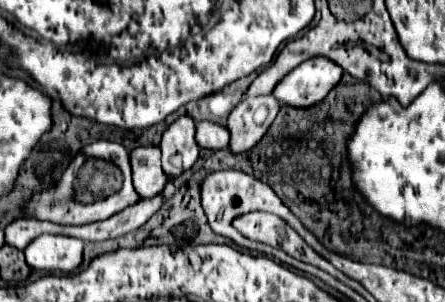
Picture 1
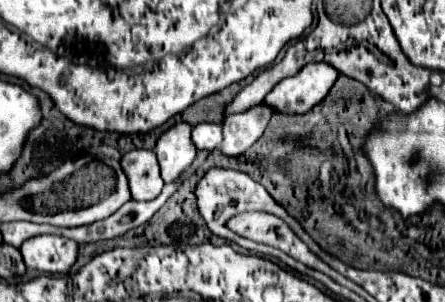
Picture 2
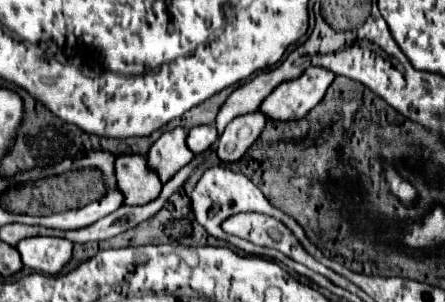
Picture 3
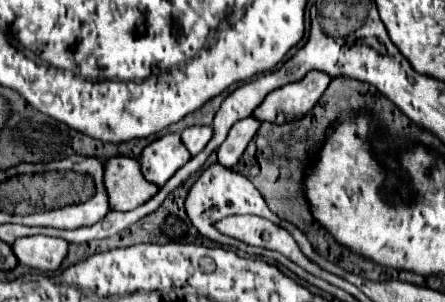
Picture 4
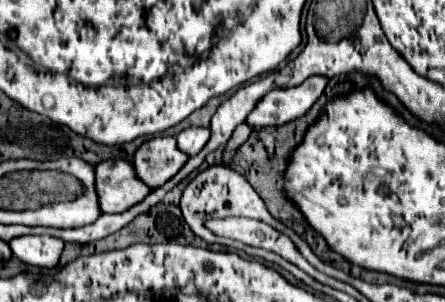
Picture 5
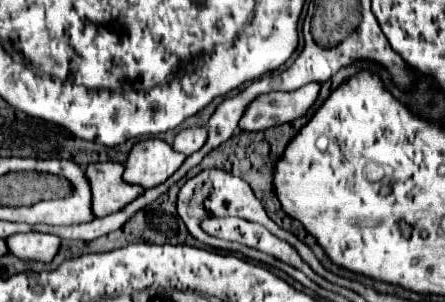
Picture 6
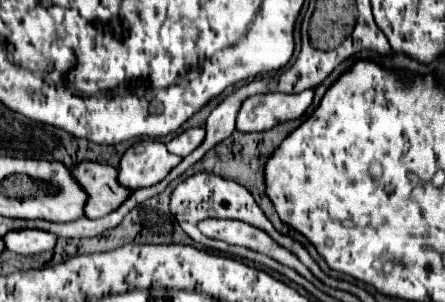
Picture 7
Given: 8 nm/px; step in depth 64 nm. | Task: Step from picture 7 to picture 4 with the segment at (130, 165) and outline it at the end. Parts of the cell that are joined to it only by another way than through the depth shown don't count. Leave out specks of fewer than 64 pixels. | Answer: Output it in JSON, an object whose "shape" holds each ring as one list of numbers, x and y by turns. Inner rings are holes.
{"shape":[[166,134,142,150,142,174,146,180,162,186,190,158,192,156,184,148,180,134]]}

